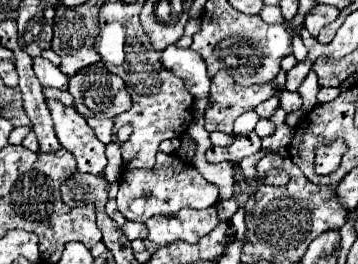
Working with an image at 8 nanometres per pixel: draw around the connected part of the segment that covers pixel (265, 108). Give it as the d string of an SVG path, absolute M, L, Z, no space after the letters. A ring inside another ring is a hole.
M273 96L273 98L269 98L269 100L265 100L263 104L259 104L257 108L255 108L255 112L259 114L259 118L271 118L273 114L275 114L275 110L279 108L279 98L277 96Z

